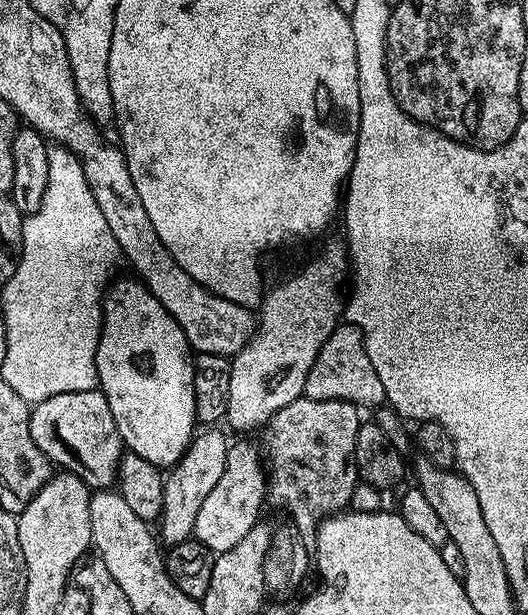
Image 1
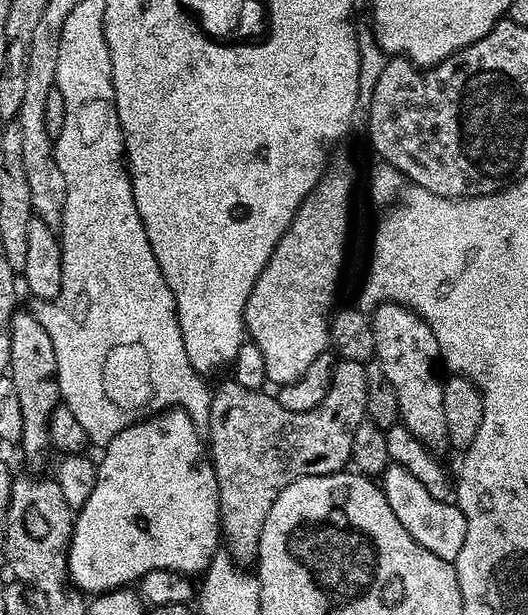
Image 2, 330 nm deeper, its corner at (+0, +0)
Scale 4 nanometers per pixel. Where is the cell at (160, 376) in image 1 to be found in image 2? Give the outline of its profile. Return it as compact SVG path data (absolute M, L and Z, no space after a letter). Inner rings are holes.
M169 410L160 412L156 416L149 416L146 420L138 420L131 424L122 434L114 434L112 441L103 449L104 457L99 457L96 465L96 481L94 491L90 498L75 513L72 525L72 541L68 544L68 564L66 567L67 579L72 579L81 593L99 594L102 592L115 592L118 588L128 588L144 579L146 574L156 570L166 570L177 574L192 574L188 572L203 573L212 561L212 556L222 544L222 529L220 527L220 491L218 490L218 478L212 468L211 459L206 458L206 448L202 443L202 436L198 433L198 425L188 417L185 412Z

